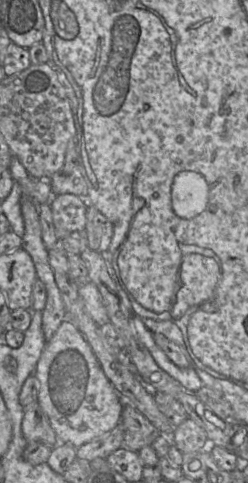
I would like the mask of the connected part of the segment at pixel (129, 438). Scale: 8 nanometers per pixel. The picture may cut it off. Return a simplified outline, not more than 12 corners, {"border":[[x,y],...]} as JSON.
{"border":[[124,404],[121,448],[138,452],[161,432],[131,404]]}

